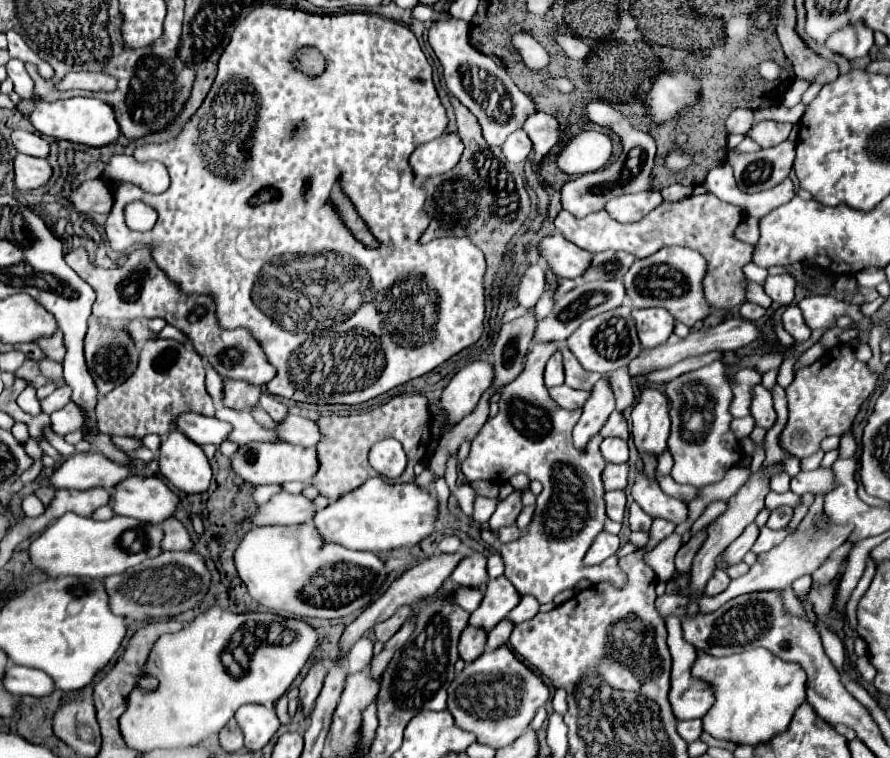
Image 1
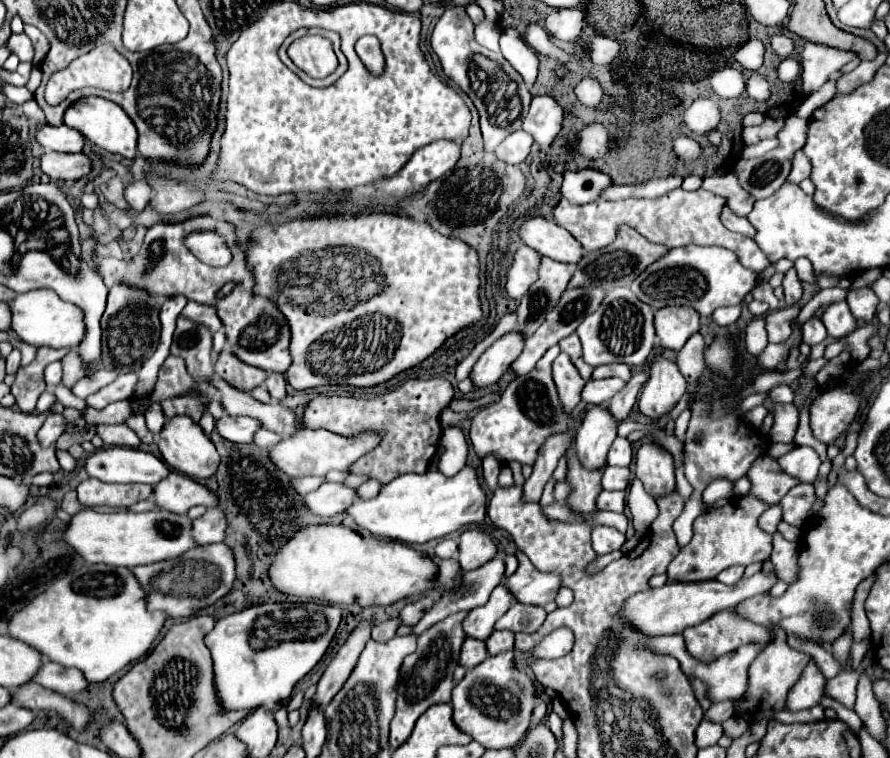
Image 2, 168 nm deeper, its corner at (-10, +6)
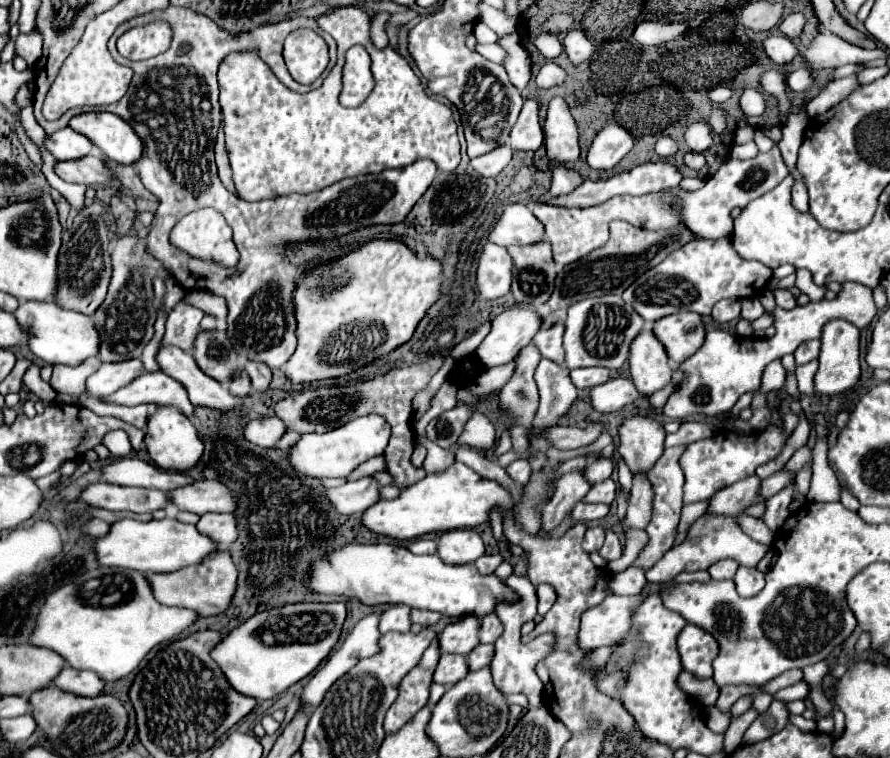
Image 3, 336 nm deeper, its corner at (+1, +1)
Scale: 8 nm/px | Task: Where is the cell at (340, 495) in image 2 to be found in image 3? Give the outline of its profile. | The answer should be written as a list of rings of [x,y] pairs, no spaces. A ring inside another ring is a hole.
[[[373,478],[345,482],[339,488],[325,490],[325,498],[339,514],[361,514],[379,500],[379,484]]]

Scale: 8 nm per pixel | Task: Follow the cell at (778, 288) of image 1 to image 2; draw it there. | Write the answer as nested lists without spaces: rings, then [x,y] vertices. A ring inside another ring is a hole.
[[[790,269],[790,271],[786,273],[782,287],[784,287],[786,303],[788,303],[788,305],[798,303],[798,299],[802,297],[802,283],[800,283],[800,279],[798,279],[798,275],[796,275],[796,271],[794,271],[794,269]]]

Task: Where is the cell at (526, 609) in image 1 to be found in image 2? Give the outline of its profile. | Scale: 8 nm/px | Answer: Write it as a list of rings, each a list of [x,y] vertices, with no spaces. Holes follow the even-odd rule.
[[[514,603],[506,615],[502,615],[496,621],[494,629],[508,629],[508,631],[522,631],[522,633],[534,633],[540,629],[540,625],[546,619],[546,611],[542,607],[530,607],[522,603]]]

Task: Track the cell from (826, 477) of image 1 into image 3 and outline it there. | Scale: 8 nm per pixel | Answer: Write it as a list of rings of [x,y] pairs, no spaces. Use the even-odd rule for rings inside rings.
[[[757,474],[747,476],[745,480],[739,480],[723,490],[719,490],[709,504],[709,512],[717,514],[729,514],[737,516],[739,510],[763,504],[763,494],[761,494],[761,478]]]

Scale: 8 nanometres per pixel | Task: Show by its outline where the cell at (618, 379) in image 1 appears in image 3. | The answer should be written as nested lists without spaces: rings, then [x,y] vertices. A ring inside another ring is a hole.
[[[577,368],[577,370],[571,370],[571,380],[579,390],[593,388],[609,380],[609,370],[607,368]]]

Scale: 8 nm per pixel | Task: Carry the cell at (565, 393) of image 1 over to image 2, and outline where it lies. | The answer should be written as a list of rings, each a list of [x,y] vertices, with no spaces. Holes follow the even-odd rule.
[[[598,379],[598,381],[588,381],[586,387],[582,389],[582,401],[592,403],[592,405],[602,405],[608,399],[612,399],[620,389],[624,389],[626,381],[622,379]]]

